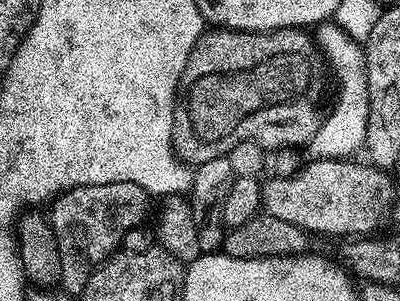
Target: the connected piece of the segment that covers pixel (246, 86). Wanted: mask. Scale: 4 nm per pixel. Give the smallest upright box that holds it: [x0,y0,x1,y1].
[173,27,327,166]

